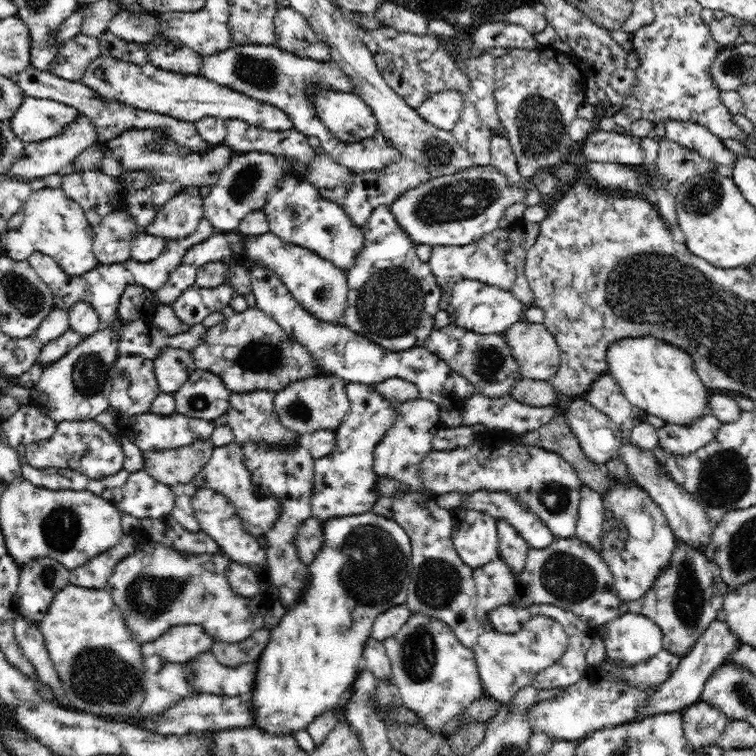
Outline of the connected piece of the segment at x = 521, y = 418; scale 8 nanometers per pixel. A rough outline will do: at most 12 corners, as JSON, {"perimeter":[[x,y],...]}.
{"perimeter":[[472,393],[460,409],[468,427],[512,435],[552,421],[555,407],[509,394]]}

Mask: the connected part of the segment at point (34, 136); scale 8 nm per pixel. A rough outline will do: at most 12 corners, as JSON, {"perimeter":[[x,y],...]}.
{"perimeter":[[26,97],[6,121],[31,143],[59,135],[79,114]]}

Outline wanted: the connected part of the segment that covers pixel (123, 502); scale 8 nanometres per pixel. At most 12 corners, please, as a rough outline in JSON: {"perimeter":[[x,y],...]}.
{"perimeter":[[145,471],[111,490],[120,514],[170,515],[174,492]]}

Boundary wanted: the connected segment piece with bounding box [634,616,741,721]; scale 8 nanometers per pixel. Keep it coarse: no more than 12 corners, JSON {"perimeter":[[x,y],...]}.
{"perimeter":[[716,617],[634,721],[701,700],[740,646]]}

